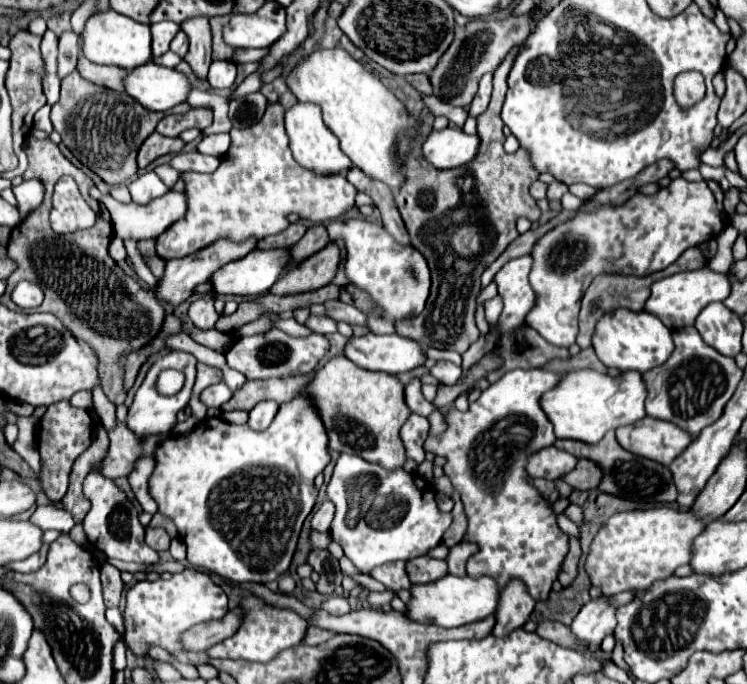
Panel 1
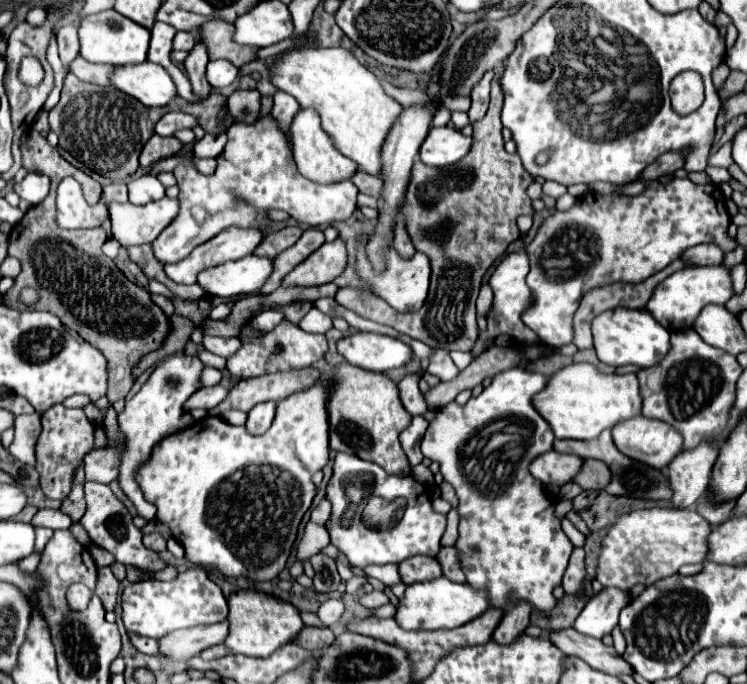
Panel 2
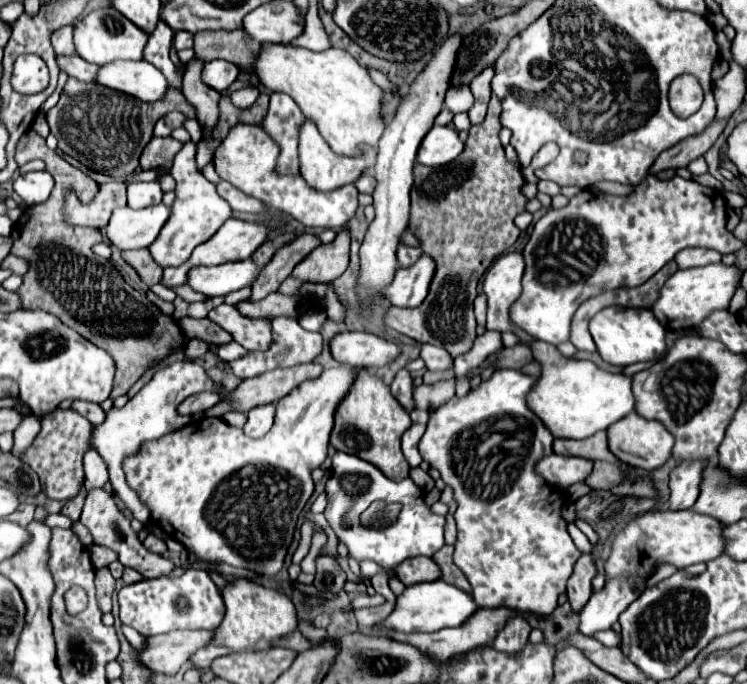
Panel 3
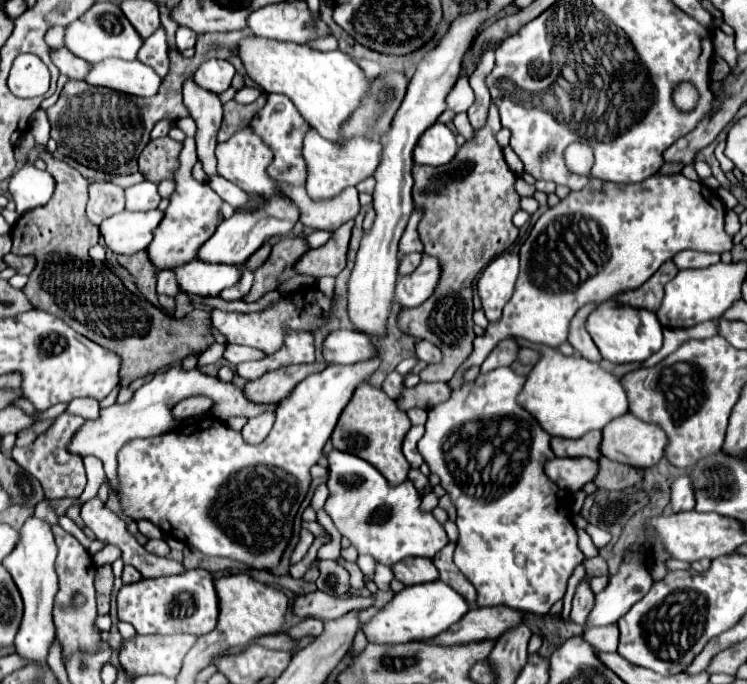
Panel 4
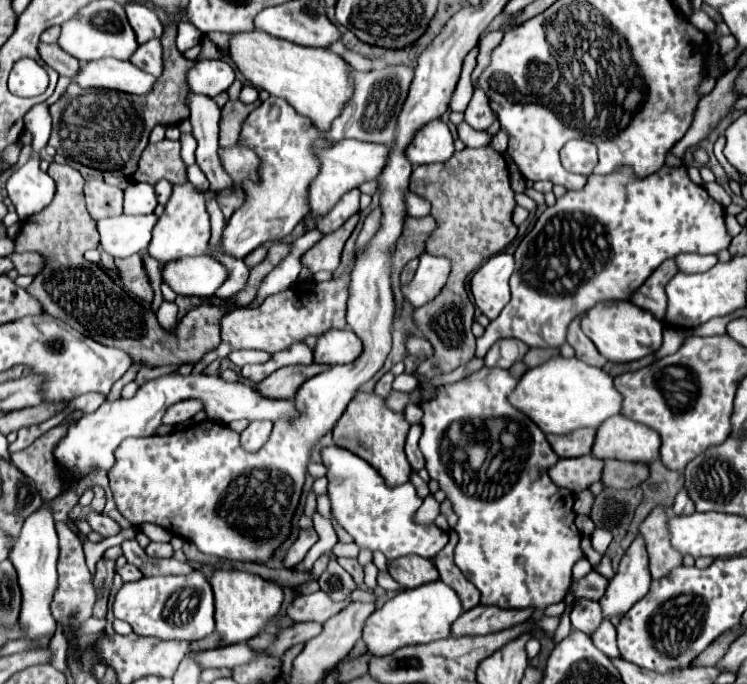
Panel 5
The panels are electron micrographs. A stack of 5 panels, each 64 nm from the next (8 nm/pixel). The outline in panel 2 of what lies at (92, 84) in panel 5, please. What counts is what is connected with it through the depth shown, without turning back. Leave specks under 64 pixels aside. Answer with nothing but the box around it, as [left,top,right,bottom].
[110,62,176,106]

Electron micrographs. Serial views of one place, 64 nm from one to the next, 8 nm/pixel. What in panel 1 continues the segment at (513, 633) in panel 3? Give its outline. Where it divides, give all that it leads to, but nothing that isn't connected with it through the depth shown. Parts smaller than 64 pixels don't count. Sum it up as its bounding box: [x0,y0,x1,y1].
[492,580,536,636]

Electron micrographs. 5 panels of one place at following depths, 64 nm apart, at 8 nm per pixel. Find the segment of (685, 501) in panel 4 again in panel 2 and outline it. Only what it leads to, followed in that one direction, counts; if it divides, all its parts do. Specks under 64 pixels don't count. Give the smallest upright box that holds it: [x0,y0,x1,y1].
[668,442,718,508]

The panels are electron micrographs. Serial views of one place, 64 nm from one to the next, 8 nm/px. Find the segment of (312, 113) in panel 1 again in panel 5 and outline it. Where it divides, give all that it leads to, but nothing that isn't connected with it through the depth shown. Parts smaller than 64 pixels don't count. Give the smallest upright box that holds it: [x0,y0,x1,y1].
[302,140,388,232]

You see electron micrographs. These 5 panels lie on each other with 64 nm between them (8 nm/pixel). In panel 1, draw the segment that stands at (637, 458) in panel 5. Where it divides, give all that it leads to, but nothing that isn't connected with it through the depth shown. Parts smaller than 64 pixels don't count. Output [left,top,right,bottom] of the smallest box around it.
[616,416,692,466]

